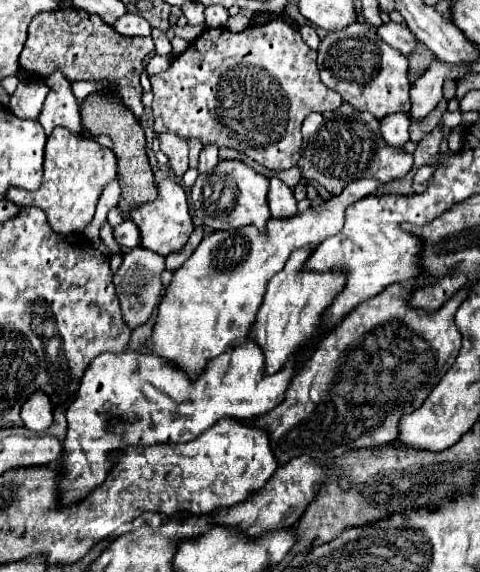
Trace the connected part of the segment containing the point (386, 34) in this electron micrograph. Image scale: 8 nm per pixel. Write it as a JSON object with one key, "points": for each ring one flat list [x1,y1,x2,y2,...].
{"points":[[389,21,389,23,381,25,381,27,377,27,377,33,379,33,379,37,381,37,387,45,399,49,403,55,411,55,411,51,413,51,415,45,417,45,417,37,411,35,411,31,409,31,403,23,393,23,393,21]]}

